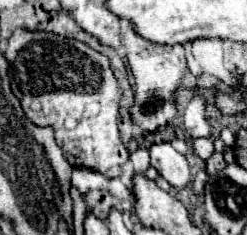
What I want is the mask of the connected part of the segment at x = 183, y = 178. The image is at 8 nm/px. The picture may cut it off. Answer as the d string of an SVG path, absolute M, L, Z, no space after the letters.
M154 144L148 148L152 166L158 170L162 178L166 178L174 188L186 188L190 186L190 164L188 160L178 154L172 144Z

